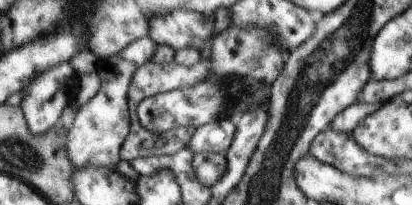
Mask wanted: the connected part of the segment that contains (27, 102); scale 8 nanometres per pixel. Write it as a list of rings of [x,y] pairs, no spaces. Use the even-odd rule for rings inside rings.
[[[69,62],[62,63],[58,68],[47,70],[44,74],[40,74],[28,85],[22,93],[21,108],[23,115],[26,117],[27,127],[30,128],[32,136],[46,134],[54,129],[59,120],[64,115],[66,108],[71,105],[77,95],[79,89],[80,77],[72,69]]]

